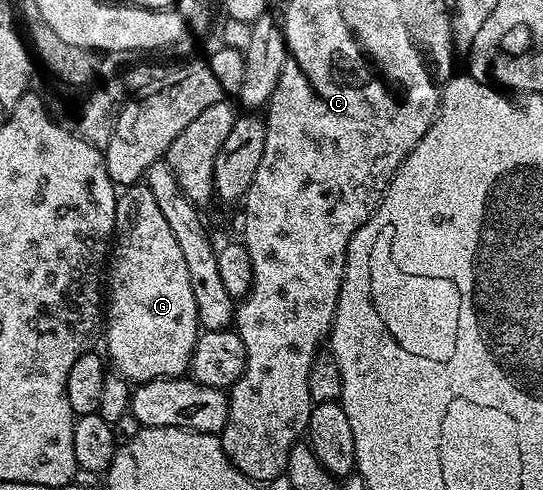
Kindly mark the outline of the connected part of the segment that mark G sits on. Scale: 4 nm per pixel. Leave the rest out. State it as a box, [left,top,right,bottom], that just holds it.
[103,184,199,384]

